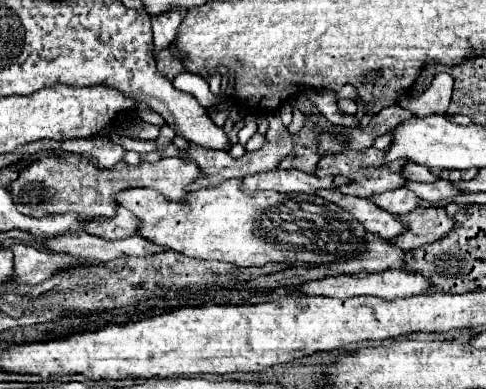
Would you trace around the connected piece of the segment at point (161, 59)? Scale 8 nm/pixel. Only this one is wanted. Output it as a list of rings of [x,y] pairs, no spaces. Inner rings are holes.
[[[171,46],[161,56],[157,56],[157,68],[169,80],[173,80],[175,74],[183,72],[183,66],[179,66],[179,58],[175,58],[175,50],[171,50]]]

